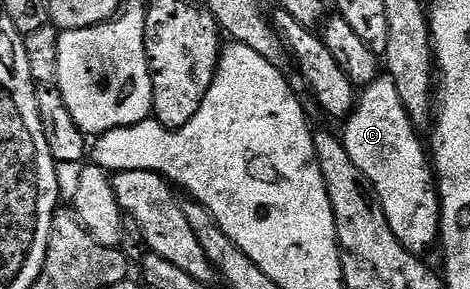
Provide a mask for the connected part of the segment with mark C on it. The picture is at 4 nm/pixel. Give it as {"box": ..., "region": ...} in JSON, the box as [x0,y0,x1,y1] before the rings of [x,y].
{"box":[343,76,440,256],"region":[[[381,76],[363,87],[343,126],[346,152],[368,181],[390,224],[390,232],[417,256],[423,255],[427,246],[435,247],[440,237],[440,195],[436,192],[425,143],[423,146],[416,135],[417,127],[412,125],[412,117],[402,104],[402,96],[398,96],[398,88],[394,88],[394,80]]]}

